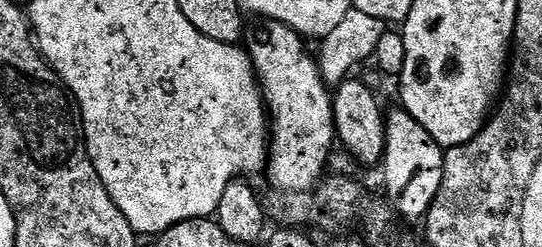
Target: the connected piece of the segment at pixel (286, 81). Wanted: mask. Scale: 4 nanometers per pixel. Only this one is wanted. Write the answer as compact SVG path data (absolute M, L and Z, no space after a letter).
M279 21L257 23L255 29L245 30L244 48L258 75L272 130L268 141L271 186L282 191L312 189L327 172L326 149L336 145L332 93L322 80L319 62L310 58L297 31Z

